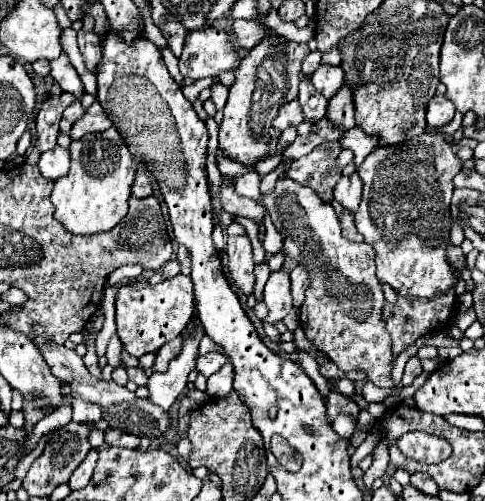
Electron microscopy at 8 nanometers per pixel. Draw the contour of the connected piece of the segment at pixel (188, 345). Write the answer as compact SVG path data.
M196 313L190 321L192 331L186 333L182 341L182 351L170 361L170 367L166 373L152 373L148 379L148 391L150 391L150 401L160 405L162 409L170 409L170 405L180 397L180 393L186 389L188 375L196 367L196 357L198 357L198 343L204 335L204 327L198 321Z

